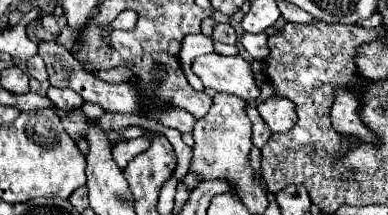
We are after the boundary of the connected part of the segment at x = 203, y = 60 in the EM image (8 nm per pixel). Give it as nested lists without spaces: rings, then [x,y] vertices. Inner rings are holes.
[[[216,52],[198,56],[192,64],[192,72],[206,88],[214,88],[216,92],[234,94],[248,102],[260,98],[252,66],[242,56],[220,56]]]

